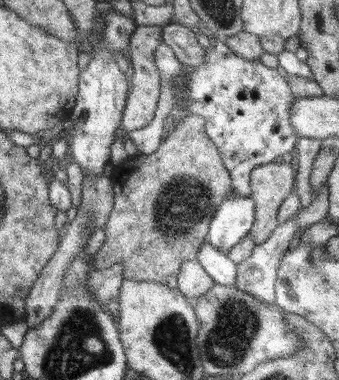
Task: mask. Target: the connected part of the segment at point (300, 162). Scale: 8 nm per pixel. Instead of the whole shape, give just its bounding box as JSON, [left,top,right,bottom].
[294,137,321,209]

